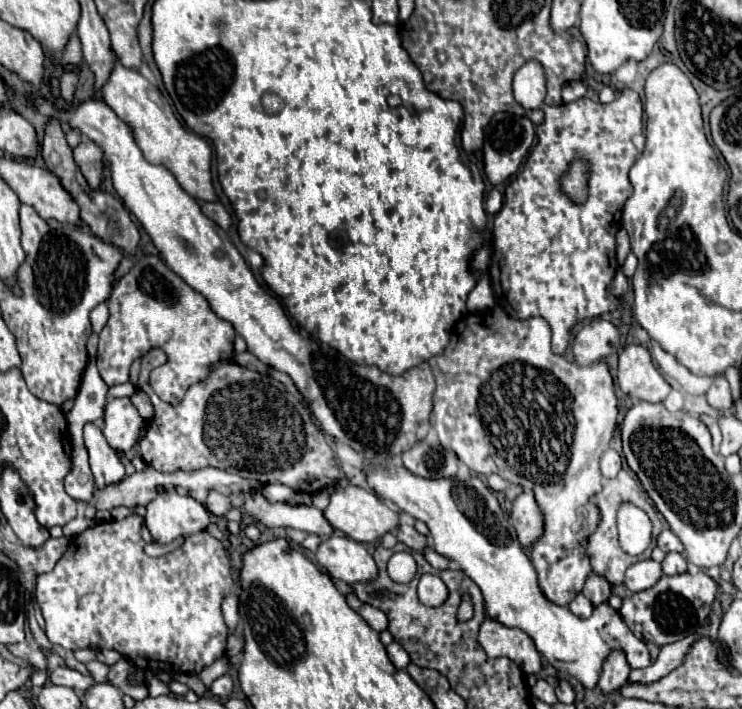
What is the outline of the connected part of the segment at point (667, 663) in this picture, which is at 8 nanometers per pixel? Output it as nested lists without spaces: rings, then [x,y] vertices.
[[[696,632],[696,634],[690,634],[690,636],[686,636],[686,638],[682,638],[682,640],[674,642],[674,644],[662,646],[658,658],[656,658],[648,668],[640,668],[640,670],[632,670],[632,672],[630,672],[628,682],[652,684],[652,682],[660,680],[662,676],[670,674],[674,668],[678,668],[678,666],[684,662],[686,654],[690,652],[690,646],[692,646],[694,642],[698,642],[700,636],[702,636],[702,634]]]

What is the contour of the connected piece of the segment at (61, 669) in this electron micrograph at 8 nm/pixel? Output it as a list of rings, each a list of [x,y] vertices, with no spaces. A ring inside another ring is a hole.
[[[58,666],[50,672],[48,680],[52,684],[60,684],[60,686],[68,686],[76,692],[84,692],[86,688],[90,688],[94,684],[94,678],[92,676],[82,676],[80,672],[72,670],[72,668],[66,668],[66,666]]]

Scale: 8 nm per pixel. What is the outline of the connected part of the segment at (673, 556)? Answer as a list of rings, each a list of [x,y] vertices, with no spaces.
[[[668,552],[664,562],[662,562],[662,570],[664,574],[684,574],[686,572],[686,560],[682,554],[678,552]]]

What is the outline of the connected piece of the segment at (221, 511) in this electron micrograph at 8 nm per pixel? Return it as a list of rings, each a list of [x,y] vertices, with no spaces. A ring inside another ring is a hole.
[[[210,492],[210,494],[208,494],[208,510],[210,510],[214,516],[224,518],[224,514],[226,514],[228,510],[232,510],[232,508],[234,508],[234,506],[232,506],[232,502],[230,502],[228,496],[224,496],[224,494],[220,494],[220,492]]]

